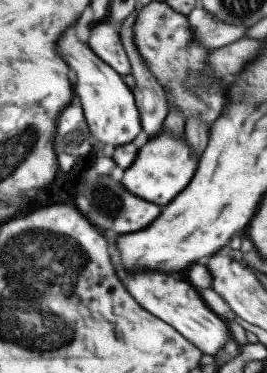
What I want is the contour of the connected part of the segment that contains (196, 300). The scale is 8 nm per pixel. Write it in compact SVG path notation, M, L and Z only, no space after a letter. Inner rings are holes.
M137 271L127 277L127 291L133 295L133 299L145 307L145 311L153 313L161 321L169 323L175 327L184 339L192 343L203 354L215 356L215 354L225 348L232 334L227 326L226 320L221 319L203 301L199 289L185 281L171 279L171 275L159 273L159 271Z

